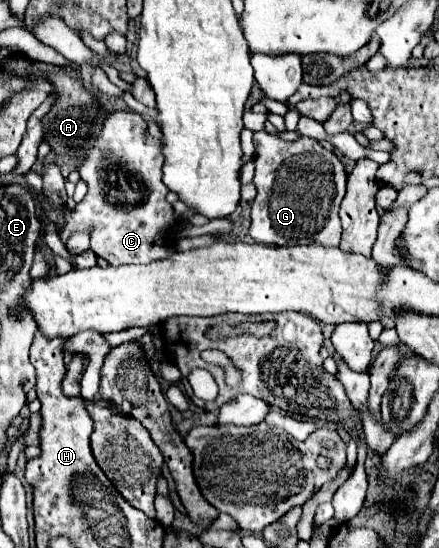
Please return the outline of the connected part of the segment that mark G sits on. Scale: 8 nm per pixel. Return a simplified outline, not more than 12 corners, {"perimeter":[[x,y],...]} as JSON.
{"perimeter":[[259,131],[249,235],[339,245],[347,173],[317,139]]}

